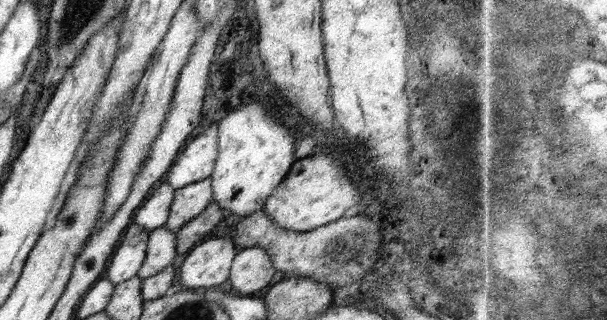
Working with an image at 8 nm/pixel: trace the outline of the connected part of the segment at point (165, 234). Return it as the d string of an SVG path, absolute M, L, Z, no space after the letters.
M162 227L149 234L146 257L137 275L146 279L160 273L177 255L176 233Z

